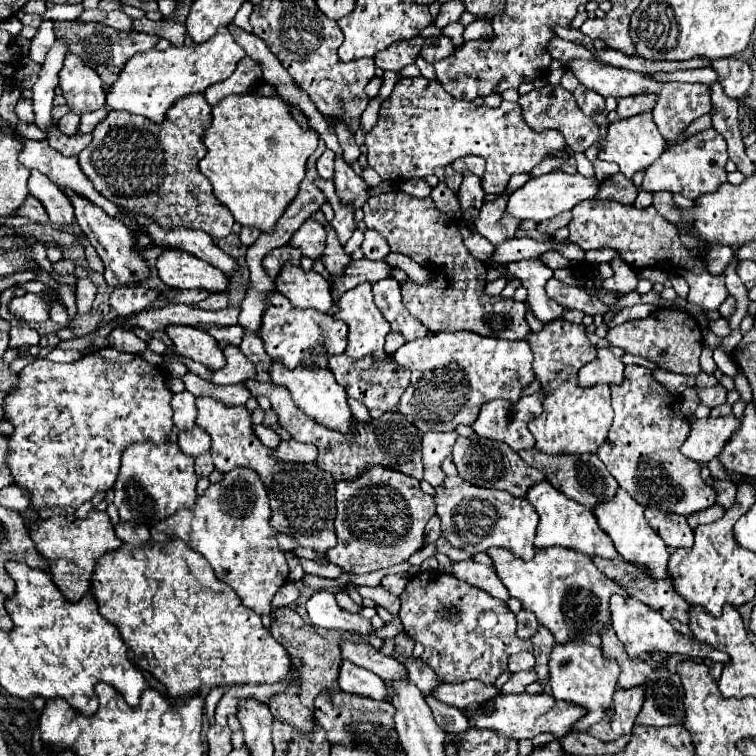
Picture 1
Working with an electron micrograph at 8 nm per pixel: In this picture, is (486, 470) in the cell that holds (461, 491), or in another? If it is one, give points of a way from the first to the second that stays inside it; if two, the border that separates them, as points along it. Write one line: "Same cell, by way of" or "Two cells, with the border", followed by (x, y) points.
Two cells, with the border (458, 475), (473, 486), (502, 490), (513, 494), (517, 498), (526, 498)

